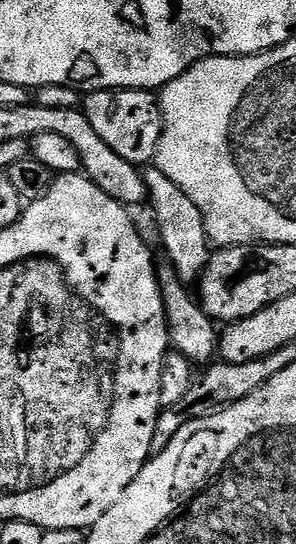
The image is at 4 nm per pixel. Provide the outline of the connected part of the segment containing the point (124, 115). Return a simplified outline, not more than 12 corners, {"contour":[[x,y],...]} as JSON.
{"contour":[[93,91],[84,116],[98,137],[148,165],[164,132],[152,91]]}

